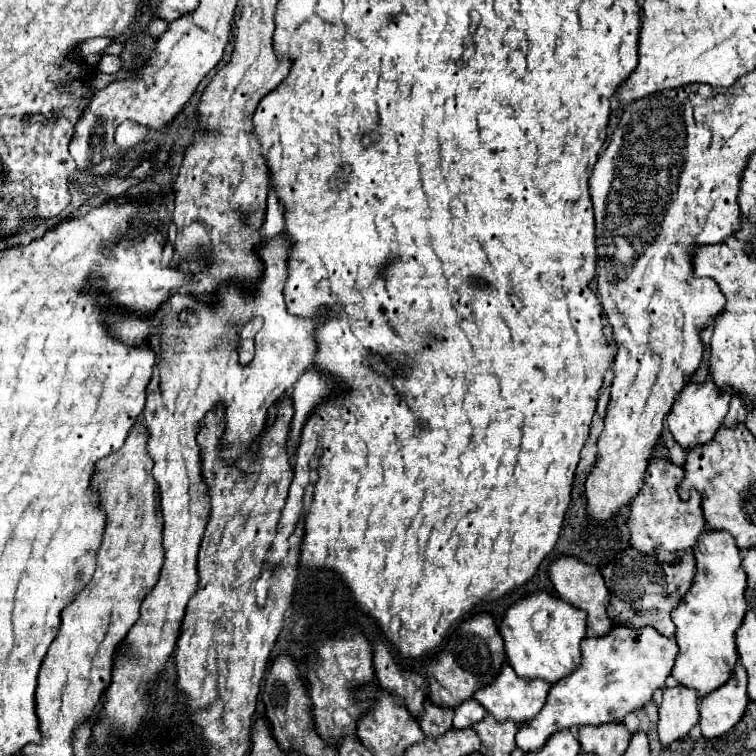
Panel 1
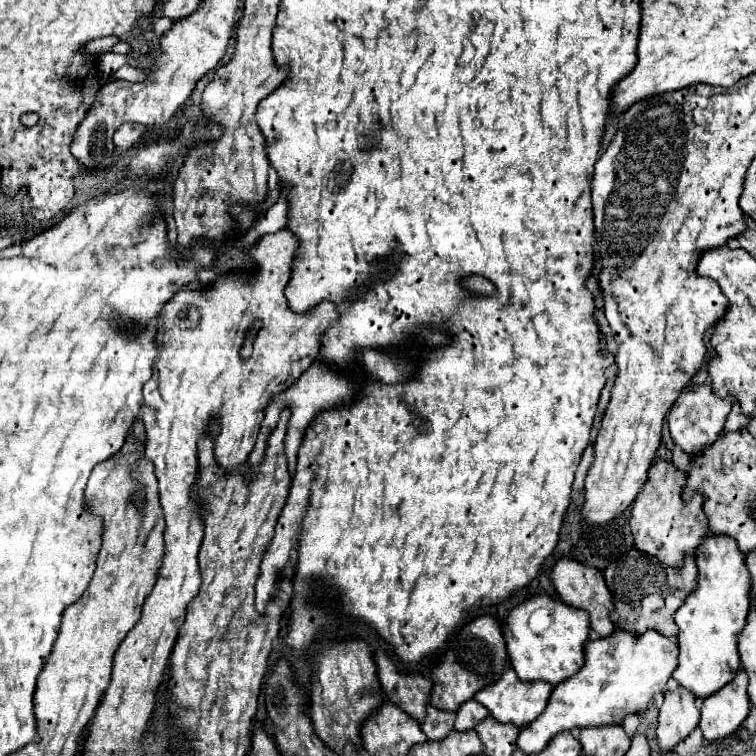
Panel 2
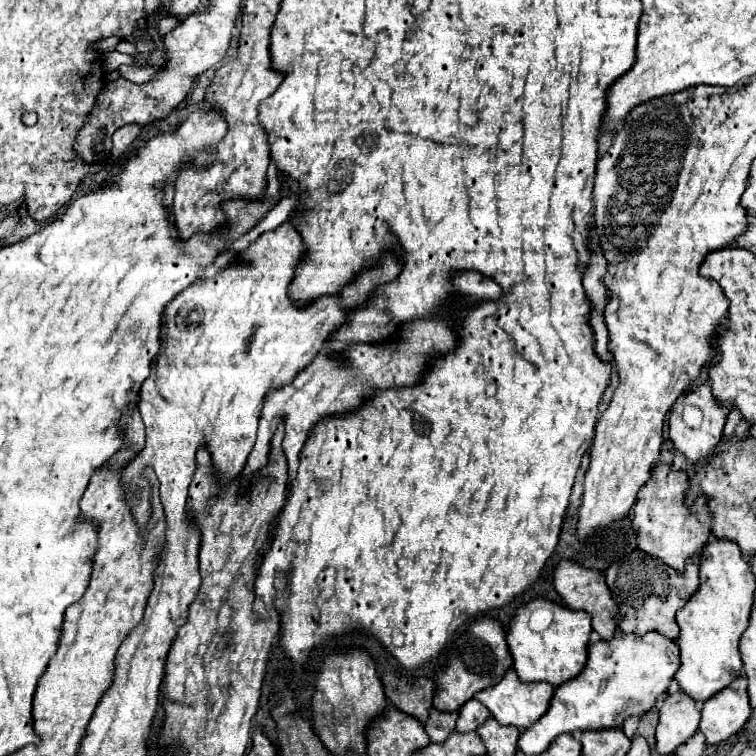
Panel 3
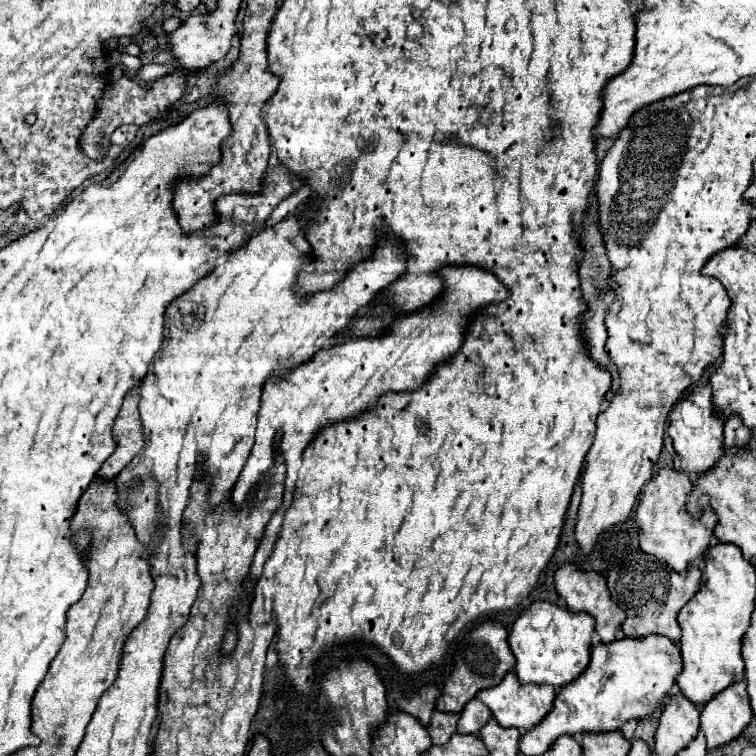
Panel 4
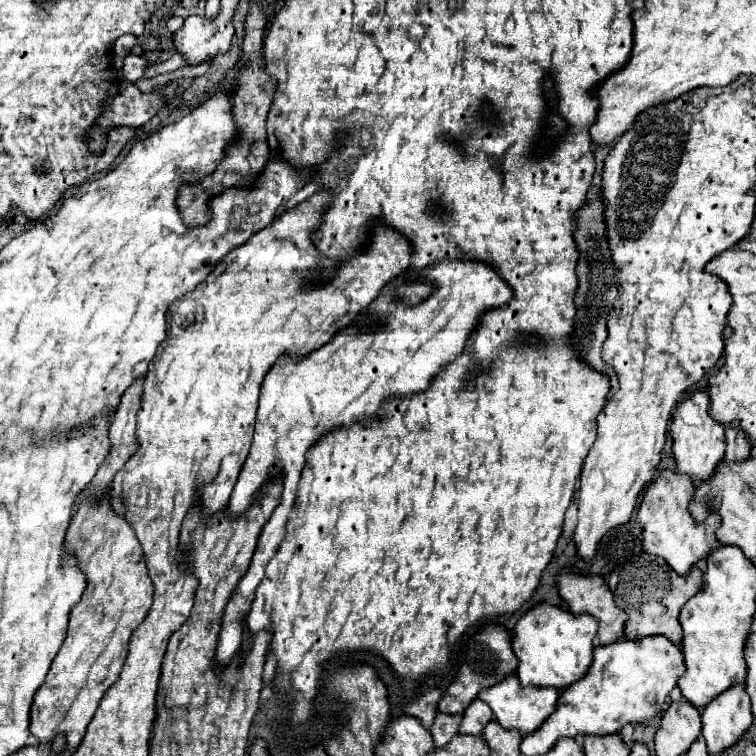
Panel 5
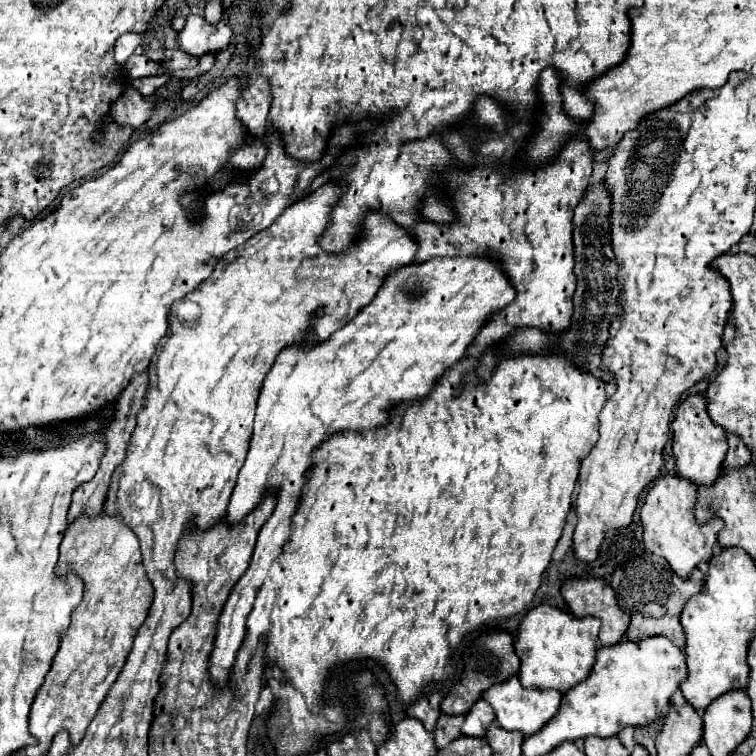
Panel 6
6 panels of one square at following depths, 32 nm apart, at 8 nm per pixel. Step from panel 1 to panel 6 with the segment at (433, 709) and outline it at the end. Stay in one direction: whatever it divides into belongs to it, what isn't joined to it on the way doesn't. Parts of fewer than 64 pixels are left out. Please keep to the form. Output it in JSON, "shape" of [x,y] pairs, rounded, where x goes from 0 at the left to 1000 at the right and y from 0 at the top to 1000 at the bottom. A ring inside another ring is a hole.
{"shape":[[[582,944],[577,963],[574,963],[574,979],[577,979],[577,989],[587,989],[595,984],[595,979],[601,974],[608,974],[608,960],[614,955],[614,947],[593,947],[593,944]]]}

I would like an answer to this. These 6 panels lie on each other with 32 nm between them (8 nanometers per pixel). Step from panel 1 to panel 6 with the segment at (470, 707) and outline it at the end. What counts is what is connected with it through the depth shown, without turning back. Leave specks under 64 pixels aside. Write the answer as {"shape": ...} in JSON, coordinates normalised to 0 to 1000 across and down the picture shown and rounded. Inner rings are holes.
{"shape":[[[630,926],[624,931],[624,937],[619,939],[619,944],[614,947],[614,958],[611,958],[611,971],[627,974],[627,976],[638,976],[646,958],[653,952],[653,942],[648,937],[646,929],[640,926]]]}

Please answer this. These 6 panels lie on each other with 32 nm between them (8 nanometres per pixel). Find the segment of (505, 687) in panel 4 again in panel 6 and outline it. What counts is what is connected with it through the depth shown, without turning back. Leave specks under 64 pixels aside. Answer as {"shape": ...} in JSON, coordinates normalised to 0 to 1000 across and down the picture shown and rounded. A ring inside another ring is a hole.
{"shape":[[[683,894],[672,897],[669,902],[653,905],[651,910],[646,910],[638,918],[638,926],[643,926],[653,937],[653,944],[656,944],[659,958],[664,963],[672,963],[672,966],[685,966],[693,974],[704,974],[706,968],[712,968],[738,942],[741,923],[743,923],[743,918],[735,915],[735,913],[693,910]]]}

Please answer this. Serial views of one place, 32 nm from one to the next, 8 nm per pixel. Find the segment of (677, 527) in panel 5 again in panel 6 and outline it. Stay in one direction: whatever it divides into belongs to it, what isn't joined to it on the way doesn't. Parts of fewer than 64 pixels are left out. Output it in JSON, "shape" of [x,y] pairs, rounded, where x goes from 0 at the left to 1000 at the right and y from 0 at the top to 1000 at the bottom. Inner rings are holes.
{"shape":[[[876,627],[854,651],[847,672],[847,690],[852,696],[852,725],[868,735],[876,735],[897,762],[910,762],[926,743],[937,743],[944,733],[947,704],[958,696],[947,683],[934,693],[918,690],[915,669],[921,664],[921,643],[897,627]]]}

